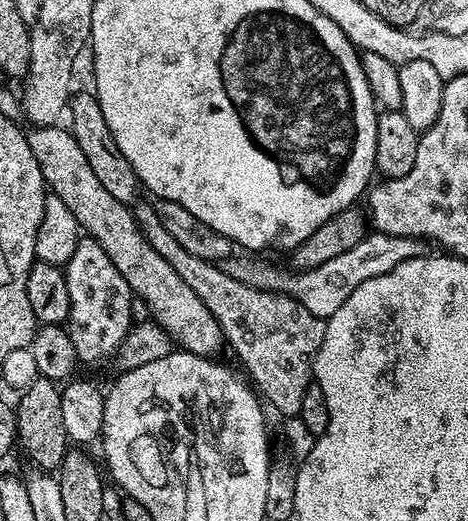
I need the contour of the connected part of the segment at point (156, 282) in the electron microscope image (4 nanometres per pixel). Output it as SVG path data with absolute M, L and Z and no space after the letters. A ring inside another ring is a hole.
M62 125L31 126L26 131L26 140L40 165L40 173L48 180L49 190L64 201L81 230L96 240L104 253L108 253L108 261L120 269L131 292L150 307L151 320L164 328L181 350L217 356L217 351L224 347L224 340L216 317L208 313L208 305L204 305L204 301L192 293L180 273L176 273L176 269L172 269L172 265L168 265L168 261L164 261L164 257L152 249L134 218L133 210L100 185L72 131Z

